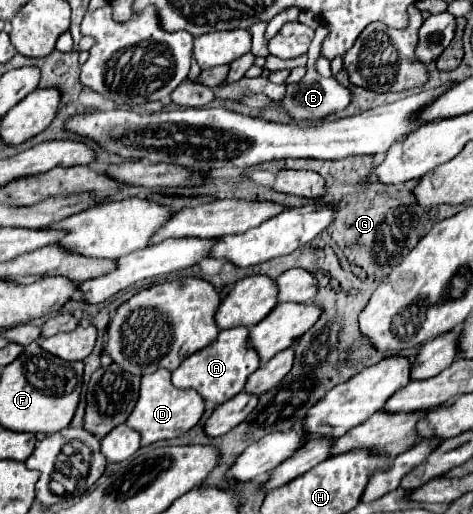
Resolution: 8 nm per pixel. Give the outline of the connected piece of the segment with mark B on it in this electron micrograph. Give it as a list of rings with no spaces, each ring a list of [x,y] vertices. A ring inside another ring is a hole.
[[[315,37],[311,43],[311,51],[309,51],[309,63],[307,63],[307,73],[299,83],[289,83],[285,89],[285,97],[283,97],[283,109],[295,119],[295,121],[319,121],[325,119],[331,113],[343,111],[351,105],[353,101],[353,91],[349,87],[345,87],[343,83],[339,83],[335,77],[321,77],[315,69],[313,69],[313,49],[321,49],[321,39],[323,37]]]

